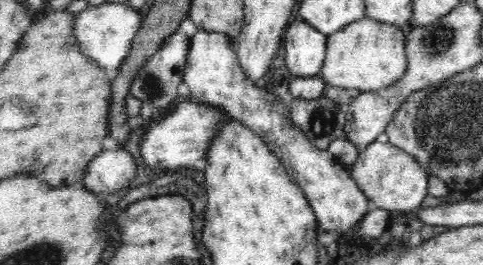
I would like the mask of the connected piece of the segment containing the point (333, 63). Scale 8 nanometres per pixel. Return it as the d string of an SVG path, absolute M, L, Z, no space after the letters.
M367 16L351 22L342 30L329 35L320 77L328 85L355 88L362 93L383 89L395 83L407 67L407 31L408 27L386 24Z

